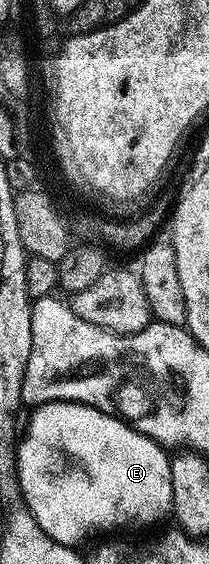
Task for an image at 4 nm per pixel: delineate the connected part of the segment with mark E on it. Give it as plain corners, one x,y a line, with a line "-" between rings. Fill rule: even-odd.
54,400
48,404
40,404
34,409
31,421
27,424
27,433
22,433
17,444
17,475
19,477
19,490
22,503
35,516
37,526
49,534
59,544
79,546
79,543
90,534
91,531
107,532
110,528
123,528
126,524
155,524
163,515
171,512
173,502
173,486
170,485
171,460
166,456
164,445
151,440
145,434
135,431
125,420
110,412
102,412
88,404
76,404
74,400

